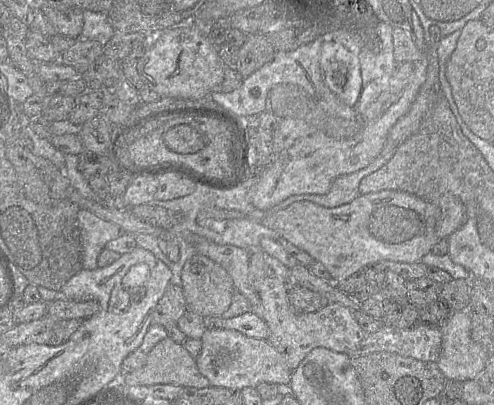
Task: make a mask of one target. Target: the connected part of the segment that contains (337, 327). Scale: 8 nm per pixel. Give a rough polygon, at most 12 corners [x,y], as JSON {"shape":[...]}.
{"shape":[[289,284],[259,286],[267,341],[294,371],[317,347],[356,356],[367,334],[331,303],[296,313]]}

